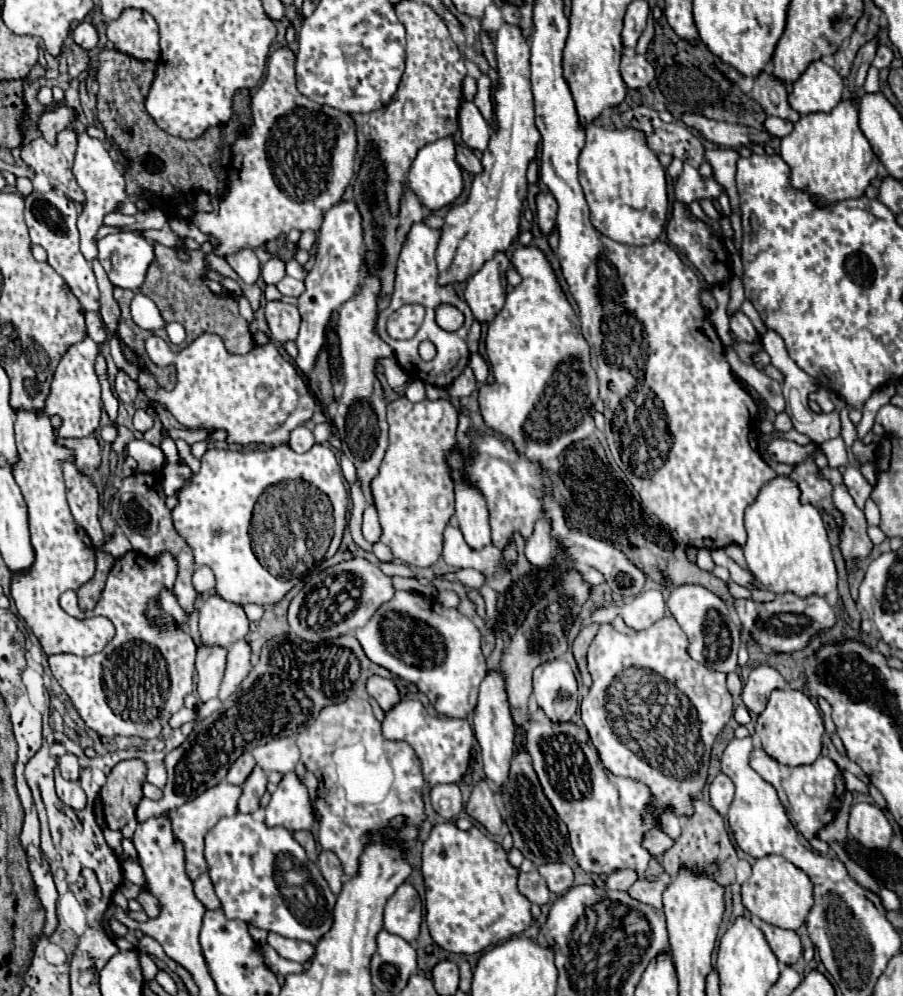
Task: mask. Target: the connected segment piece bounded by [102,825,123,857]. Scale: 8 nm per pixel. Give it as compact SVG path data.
M107 825L102 827L104 838L117 857L123 854L123 835L120 831L111 830Z

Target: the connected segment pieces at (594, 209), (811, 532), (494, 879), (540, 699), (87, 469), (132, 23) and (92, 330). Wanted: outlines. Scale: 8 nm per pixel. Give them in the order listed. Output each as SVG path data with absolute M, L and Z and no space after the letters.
M596 124L586 126L586 146L580 152L580 184L590 206L592 226L622 244L642 246L658 240L666 226L668 216L668 196L666 196L666 174L656 154L646 146L646 138L638 130L606 130Z
M776 476L770 482L766 482L758 492L758 498L746 508L744 522L748 532L748 542L744 546L748 570L764 588L780 594L794 592L796 596L810 596L810 594L826 596L832 590L836 590L836 566L832 560L832 550L824 520L816 506L802 504L798 484L790 476Z
M454 822L436 824L424 842L422 850L422 874L426 882L426 924L432 940L454 954L478 954L498 942L506 942L520 936L530 924L530 900L518 890L518 868L508 862L504 848L490 840L476 826L460 830Z
M552 660L534 670L534 698L552 722L570 722L576 708L576 678L566 660Z
M94 436L86 438L56 438L56 442L74 454L74 466L80 474L90 476L100 468L100 446Z
M126 10L118 20L108 24L108 40L122 54L136 60L158 60L158 24L142 10Z
M86 312L86 330L88 330L88 336L98 344L106 342L106 338L108 338L106 328L104 328L98 312Z

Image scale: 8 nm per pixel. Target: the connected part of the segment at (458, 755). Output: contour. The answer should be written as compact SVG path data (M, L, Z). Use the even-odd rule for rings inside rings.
M402 700L392 710L388 710L382 720L382 736L386 740L404 740L412 746L418 760L422 762L426 790L436 784L458 784L468 770L474 742L472 726L466 720L432 716L420 700Z

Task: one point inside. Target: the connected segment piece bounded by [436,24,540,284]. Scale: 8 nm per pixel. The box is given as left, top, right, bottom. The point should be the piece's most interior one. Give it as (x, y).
(487, 222)

